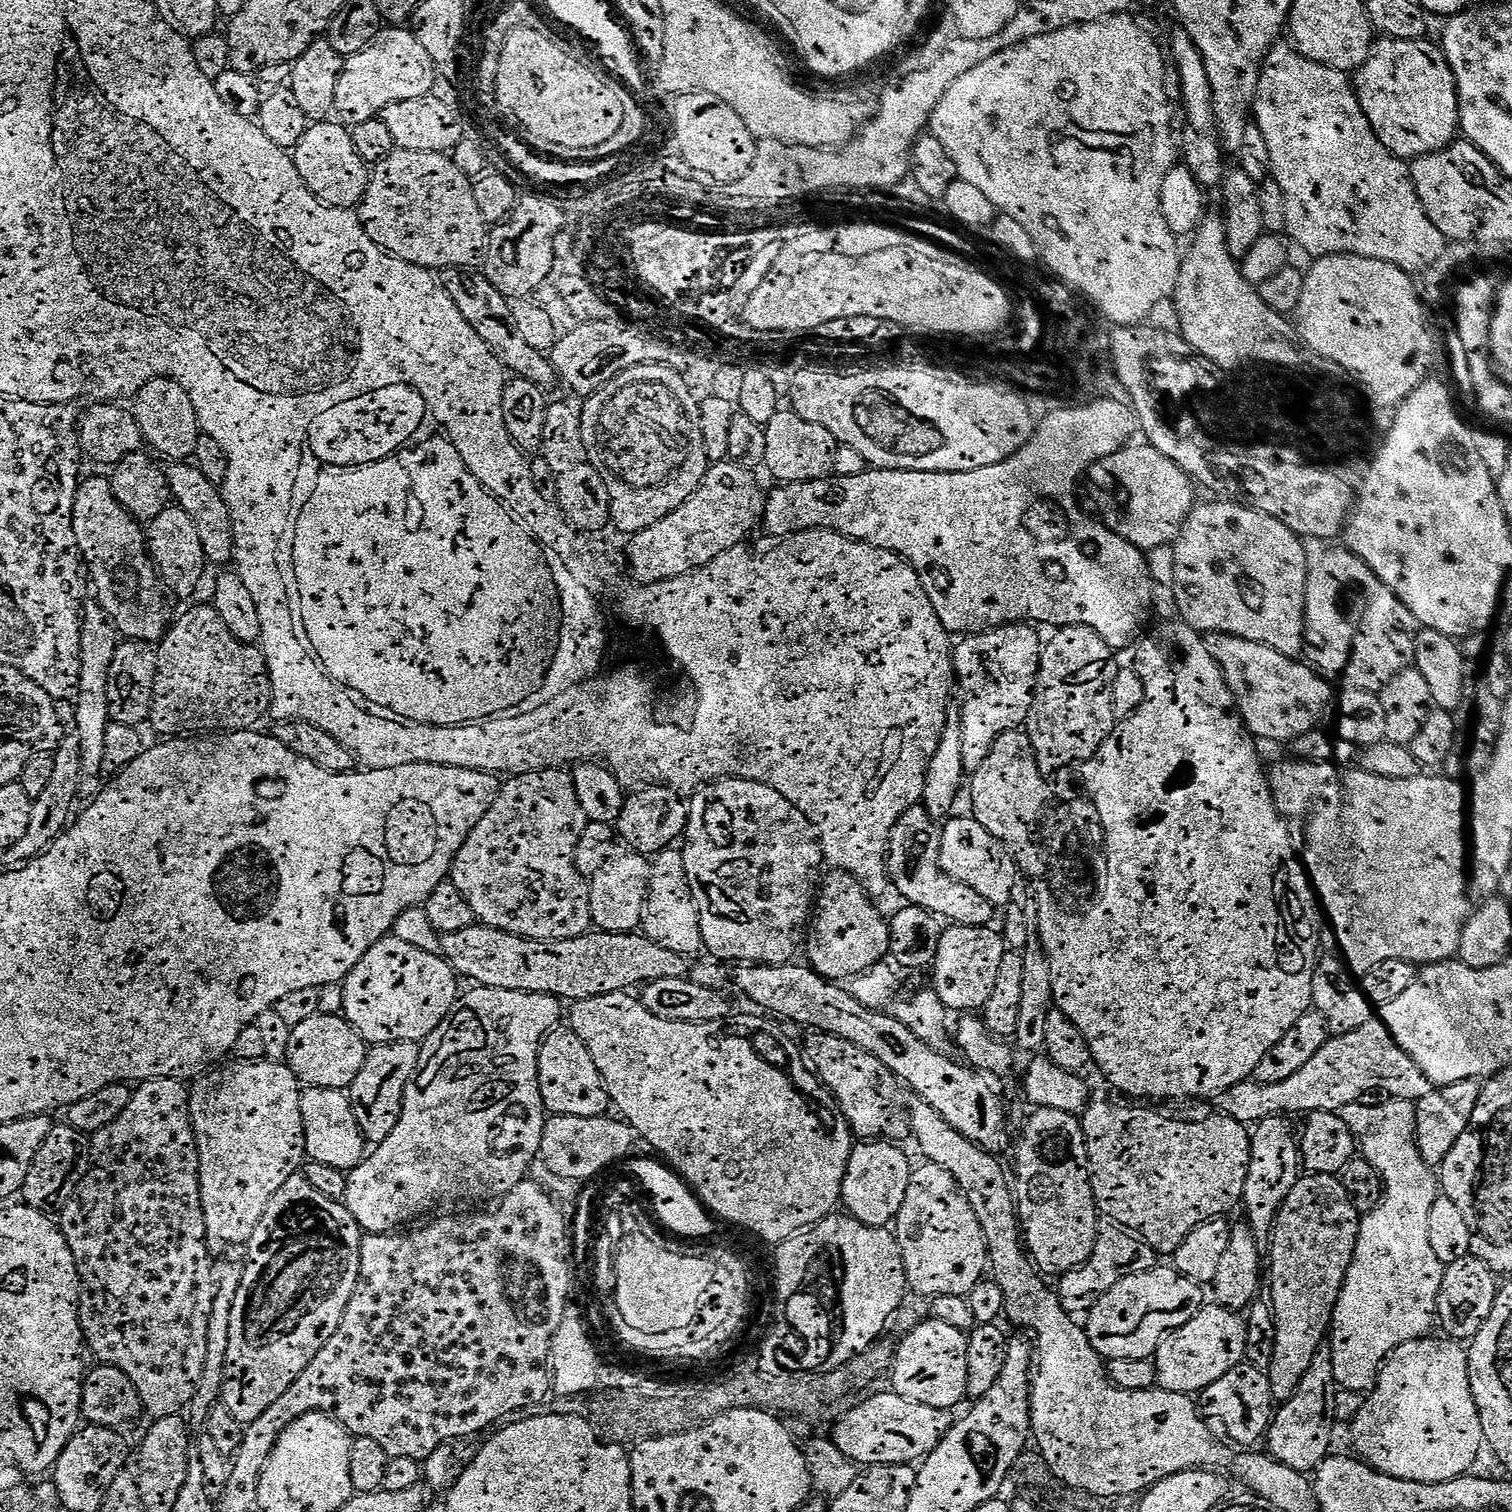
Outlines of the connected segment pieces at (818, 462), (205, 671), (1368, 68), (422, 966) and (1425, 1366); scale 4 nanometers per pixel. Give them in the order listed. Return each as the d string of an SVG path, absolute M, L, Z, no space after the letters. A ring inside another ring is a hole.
M781 410L764 425L766 434L766 458L763 467L768 468L770 475L780 484L801 484L817 480L823 476L833 475L834 454L838 442L826 426L818 426L818 422L806 422L798 413Z
M211 603L200 604L197 608L192 608L189 612L184 612L180 616L177 624L173 623L168 632L165 633L164 639L159 641L156 648L156 685L152 695L152 714L150 725L156 732L161 732L164 738L184 738L189 734L223 734L226 732L242 732L252 730L257 727L256 724L265 715L269 715L272 706L272 683L268 673L268 663L264 660L261 649L256 644L243 644L230 632L230 626L222 620L222 614Z
M1377 39L1368 61L1359 65L1354 76L1356 96L1364 106L1374 134L1386 150L1405 162L1440 152L1453 143L1461 131L1456 78L1444 57L1443 47L1432 43L1431 39Z
M389 934L374 946L370 946L362 962L358 962L358 966L354 966L354 970L350 970L348 977L342 981L342 1015L369 1045L394 1044L397 1040L423 1042L454 1006L458 998L456 983L456 971L448 965L443 955L418 950L418 946L410 946L410 942L402 942L395 934Z
M1425 1338L1415 1340L1414 1342L1406 1342L1406 1346L1398 1346L1398 1350L1394 1350L1392 1355L1384 1362L1384 1367L1380 1369L1380 1376L1376 1380L1376 1387L1367 1393L1361 1410L1351 1421L1352 1440L1356 1443L1355 1455L1363 1460L1366 1464L1371 1464L1376 1471L1393 1476L1394 1478L1402 1478L1406 1482L1422 1482L1423 1484L1433 1484L1434 1482L1450 1482L1459 1476L1469 1475L1473 1471L1472 1468L1476 1464L1476 1459L1480 1456L1480 1448L1485 1447L1484 1435L1482 1434L1482 1418L1478 1418L1478 1406L1474 1402L1474 1394L1470 1390L1470 1374L1468 1373L1468 1353L1463 1343L1449 1340L1447 1338L1439 1338L1440 1340L1432 1340L1433 1338Z

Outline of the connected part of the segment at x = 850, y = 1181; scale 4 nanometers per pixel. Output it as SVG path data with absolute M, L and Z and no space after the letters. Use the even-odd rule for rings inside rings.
M883 1138L866 1140L853 1147L840 1191L843 1207L848 1207L845 1208L847 1215L875 1228L888 1228L895 1221L902 1202L906 1202L906 1189L910 1187L914 1167L900 1147L899 1143Z

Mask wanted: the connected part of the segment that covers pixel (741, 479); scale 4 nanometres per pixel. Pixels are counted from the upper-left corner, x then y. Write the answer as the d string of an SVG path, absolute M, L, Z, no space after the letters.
M713 463L702 478L700 489L694 494L690 494L690 498L686 502L682 502L682 506L678 506L678 510L666 514L666 518L654 522L654 526L646 526L646 530L635 533L629 539L632 540L628 544L629 558L640 562L642 569L654 571L655 577L669 579L691 572L694 568L700 568L701 565L708 564L709 561L716 558L718 554L737 547L743 541L740 539L751 530L752 523L755 520L757 523L758 513L766 499L765 493L763 491L760 493L760 488L752 476L755 475L740 464Z

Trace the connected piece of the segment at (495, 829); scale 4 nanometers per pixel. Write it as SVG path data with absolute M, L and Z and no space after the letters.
M551 767L529 770L513 775L501 783L500 793L494 798L494 806L490 806L490 810L486 810L486 814L482 814L482 820L474 826L474 830L466 838L466 842L460 847L455 858L452 860L450 881L458 888L458 892L462 894L462 898L466 900L470 906L470 910L473 911L475 919L481 924L497 928L503 932L509 932L515 936L525 936L527 940L569 940L570 938L584 936L593 927L590 902L588 901L589 881L582 874L578 874L572 855L574 854L582 830L589 823L588 816L584 813L580 805L576 788L572 785L572 777L567 771Z

